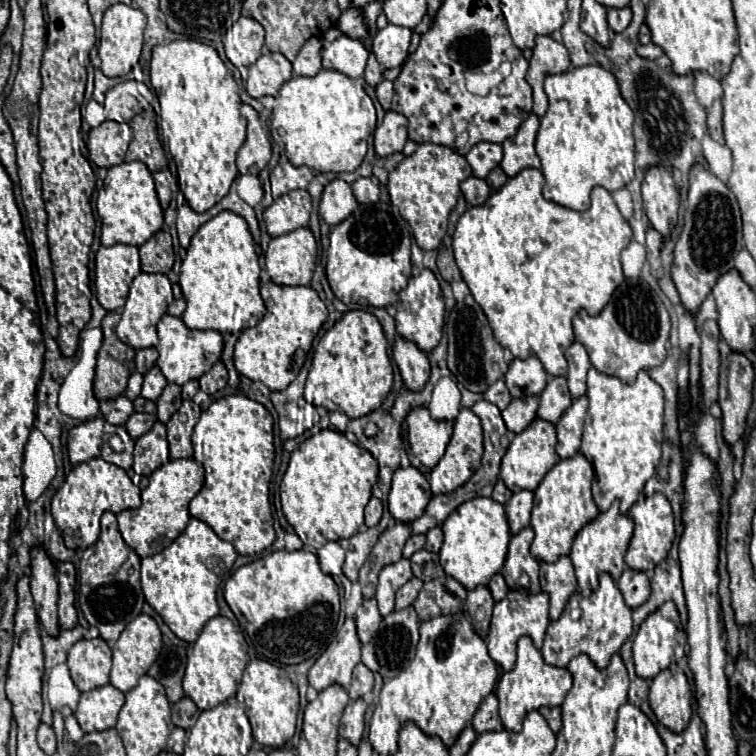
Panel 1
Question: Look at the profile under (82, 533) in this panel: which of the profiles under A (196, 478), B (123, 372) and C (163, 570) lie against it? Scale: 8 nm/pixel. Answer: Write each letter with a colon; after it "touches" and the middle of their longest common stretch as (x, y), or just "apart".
A: touches (136, 507)
B: apart
C: apart

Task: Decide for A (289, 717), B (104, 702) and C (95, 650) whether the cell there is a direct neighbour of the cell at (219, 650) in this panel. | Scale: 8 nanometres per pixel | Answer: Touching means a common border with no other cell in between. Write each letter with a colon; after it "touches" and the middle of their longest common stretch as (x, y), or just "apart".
A: touches (241, 677)
B: apart
C: apart

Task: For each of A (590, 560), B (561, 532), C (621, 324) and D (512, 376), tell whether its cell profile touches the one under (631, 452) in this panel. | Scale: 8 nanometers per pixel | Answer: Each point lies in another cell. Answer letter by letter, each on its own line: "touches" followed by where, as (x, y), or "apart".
A: touches (619, 507)
B: touches (592, 481)
C: touches (618, 377)
D: apart

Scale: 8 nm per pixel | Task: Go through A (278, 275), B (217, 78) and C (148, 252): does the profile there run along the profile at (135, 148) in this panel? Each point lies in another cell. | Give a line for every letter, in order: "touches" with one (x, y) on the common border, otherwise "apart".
A: apart
B: touches (158, 134)
C: apart

